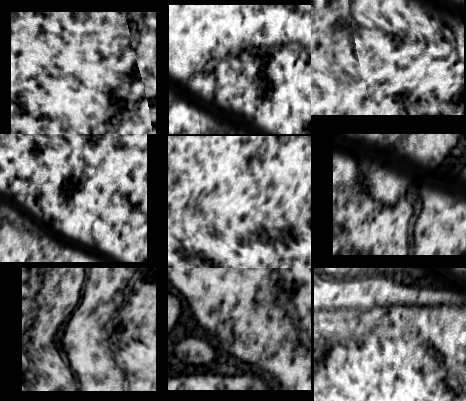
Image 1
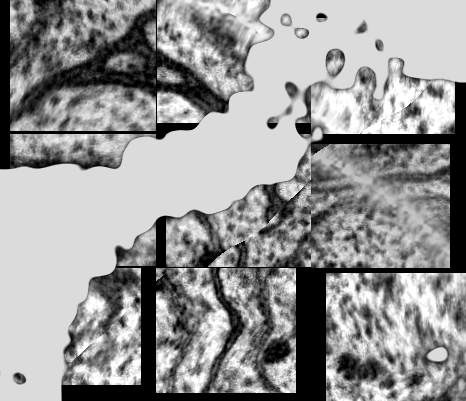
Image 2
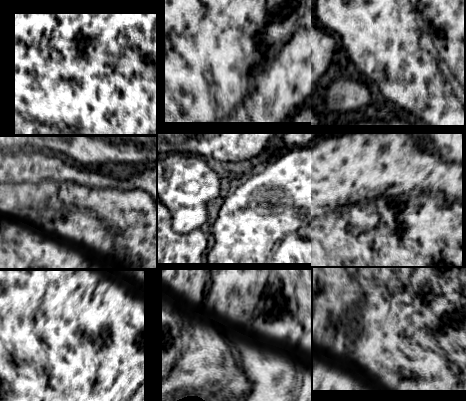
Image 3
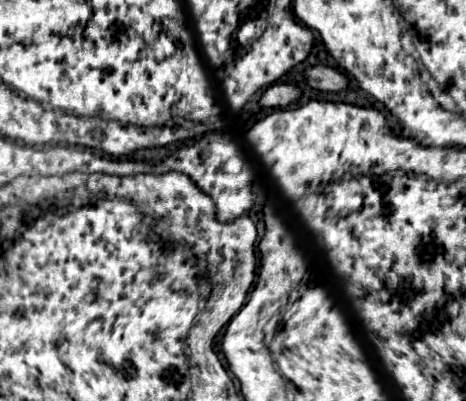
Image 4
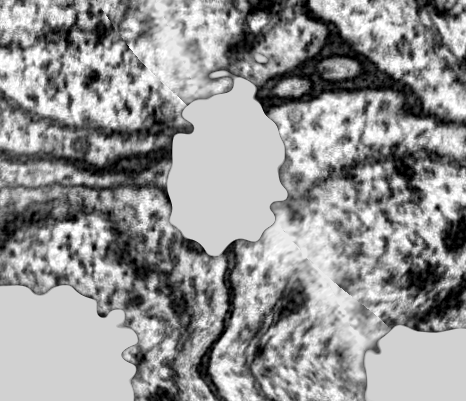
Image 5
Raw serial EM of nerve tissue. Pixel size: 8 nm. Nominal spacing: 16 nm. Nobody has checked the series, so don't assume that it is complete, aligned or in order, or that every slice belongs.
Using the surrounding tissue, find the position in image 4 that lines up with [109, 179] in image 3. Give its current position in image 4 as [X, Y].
[142, 167]

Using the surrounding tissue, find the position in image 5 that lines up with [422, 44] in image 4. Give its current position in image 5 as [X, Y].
[440, 17]

